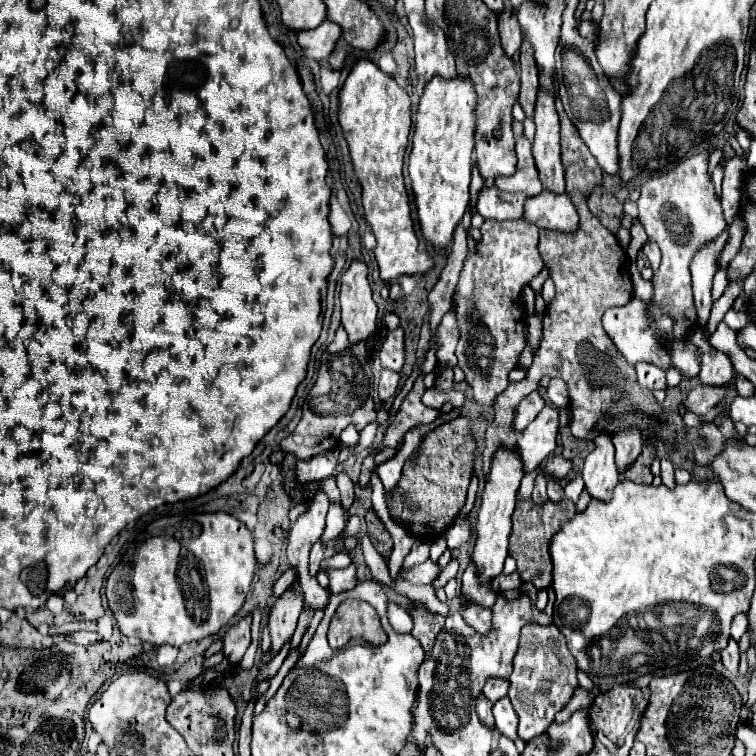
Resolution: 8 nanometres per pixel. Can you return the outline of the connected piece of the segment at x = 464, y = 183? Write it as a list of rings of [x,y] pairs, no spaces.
[[[459,74],[455,78],[433,76],[425,84],[419,100],[409,154],[409,176],[421,232],[435,248],[445,248],[451,242],[453,230],[467,210],[475,144],[475,106],[475,88],[467,76]]]

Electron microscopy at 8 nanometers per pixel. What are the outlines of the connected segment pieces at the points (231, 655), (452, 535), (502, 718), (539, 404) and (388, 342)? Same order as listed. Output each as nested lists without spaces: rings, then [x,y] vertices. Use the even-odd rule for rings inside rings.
[[[251,616],[241,618],[231,626],[223,638],[223,654],[231,664],[239,664],[251,642]]]
[[[463,518],[463,520],[455,520],[455,524],[447,530],[445,540],[447,540],[447,546],[453,550],[459,544],[465,544],[469,540],[469,536],[471,536],[471,528],[469,528],[467,518]]]
[[[507,696],[493,704],[493,716],[495,716],[495,728],[503,736],[509,736],[518,749],[524,749],[525,742],[517,736],[517,716],[515,716],[515,710],[511,708],[511,702]]]
[[[531,392],[529,396],[525,396],[515,408],[515,416],[513,416],[513,422],[511,422],[513,430],[517,430],[517,432],[525,430],[525,426],[535,420],[535,416],[541,412],[543,406],[545,406],[545,402],[543,402],[539,392]]]
[[[397,328],[393,332],[387,334],[381,350],[379,350],[379,358],[381,358],[381,366],[401,372],[403,362],[405,362],[405,352],[403,352],[403,330]]]

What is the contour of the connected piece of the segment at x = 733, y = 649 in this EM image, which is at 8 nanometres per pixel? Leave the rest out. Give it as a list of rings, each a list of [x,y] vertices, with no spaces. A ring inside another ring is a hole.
[[[733,638],[729,640],[729,646],[721,652],[721,662],[731,674],[737,674],[737,668],[739,668],[739,646],[737,646],[737,642]]]

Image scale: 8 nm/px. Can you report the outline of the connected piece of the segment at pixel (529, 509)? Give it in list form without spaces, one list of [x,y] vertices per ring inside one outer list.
[[[563,498],[561,502],[545,502],[535,504],[531,500],[517,500],[515,512],[513,512],[513,530],[509,536],[509,554],[517,562],[517,572],[523,582],[531,582],[537,590],[547,588],[551,584],[551,554],[549,544],[551,536],[563,526],[563,522],[571,520],[575,516],[575,504],[569,498]]]

